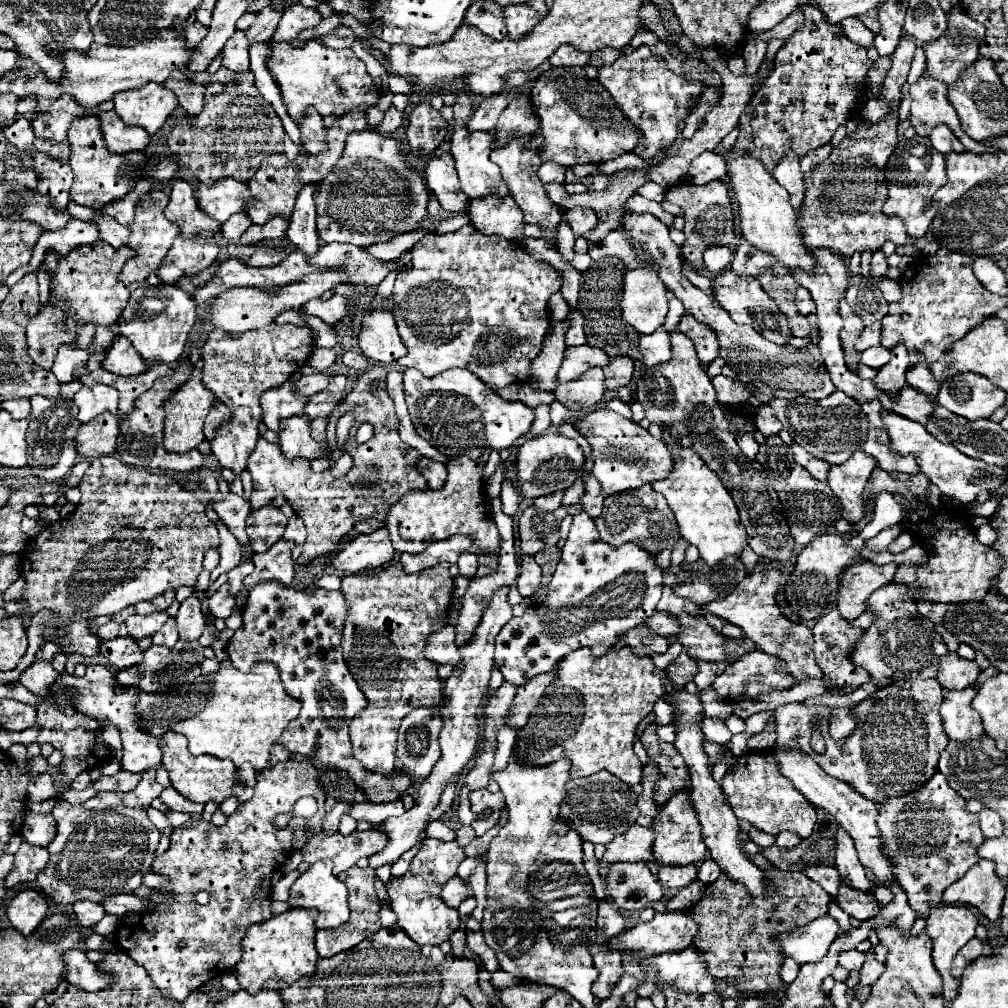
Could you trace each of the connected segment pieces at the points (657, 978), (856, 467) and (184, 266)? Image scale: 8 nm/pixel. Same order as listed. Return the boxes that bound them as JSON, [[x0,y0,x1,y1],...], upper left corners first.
[[636,948,714,998],[828,450,876,522],[156,236,220,284]]

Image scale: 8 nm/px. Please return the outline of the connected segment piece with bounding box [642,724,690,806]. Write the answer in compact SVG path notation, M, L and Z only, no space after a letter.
M650 724L644 730L642 744L644 744L650 760L654 762L654 766L660 768L662 778L656 784L656 802L660 802L660 806L664 806L674 794L690 788L690 778L688 778L684 758L680 756L676 746L662 742L656 736L656 728L658 728L656 724Z

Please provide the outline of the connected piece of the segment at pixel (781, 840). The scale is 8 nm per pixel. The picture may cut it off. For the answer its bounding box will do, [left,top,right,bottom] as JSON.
[776,832,802,848]

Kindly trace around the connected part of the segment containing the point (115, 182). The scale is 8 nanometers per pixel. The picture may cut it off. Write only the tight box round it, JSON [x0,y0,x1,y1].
[68,116,146,210]

